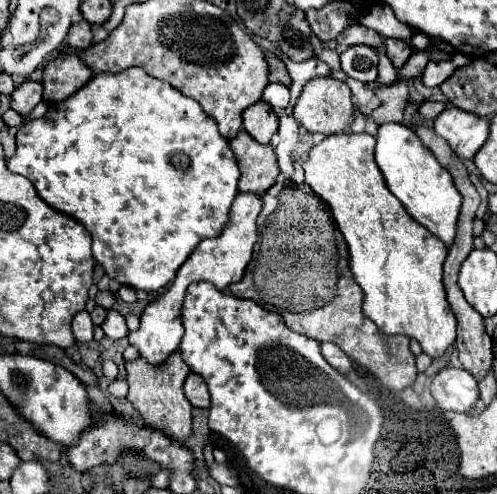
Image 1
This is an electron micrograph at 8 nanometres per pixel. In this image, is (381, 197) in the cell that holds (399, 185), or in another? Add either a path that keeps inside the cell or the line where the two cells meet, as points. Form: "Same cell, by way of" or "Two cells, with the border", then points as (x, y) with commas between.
Two cells, with the border (376, 138), (375, 160), (379, 170), (381, 170), (385, 177), (387, 188), (401, 201), (407, 212), (429, 231)

